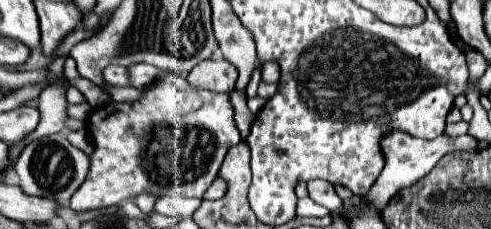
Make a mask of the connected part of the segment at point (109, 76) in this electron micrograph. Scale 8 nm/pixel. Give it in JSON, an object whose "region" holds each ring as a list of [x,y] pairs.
{"region":[[[108,66],[104,68],[104,82],[112,86],[128,86],[128,70],[124,66]]]}

